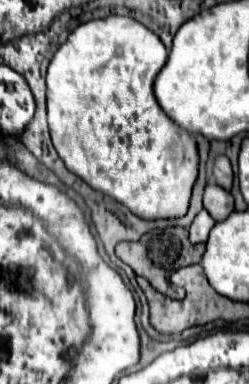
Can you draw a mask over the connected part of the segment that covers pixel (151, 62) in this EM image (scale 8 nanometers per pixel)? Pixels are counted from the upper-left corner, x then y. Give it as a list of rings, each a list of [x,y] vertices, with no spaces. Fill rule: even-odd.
[[[108,16],[80,24],[54,54],[46,76],[48,126],[54,148],[66,168],[94,190],[108,194],[146,220],[184,216],[198,176],[196,142],[188,140],[186,130],[172,122],[154,98],[152,84],[166,58],[168,52],[162,40],[142,22],[126,16]]]

